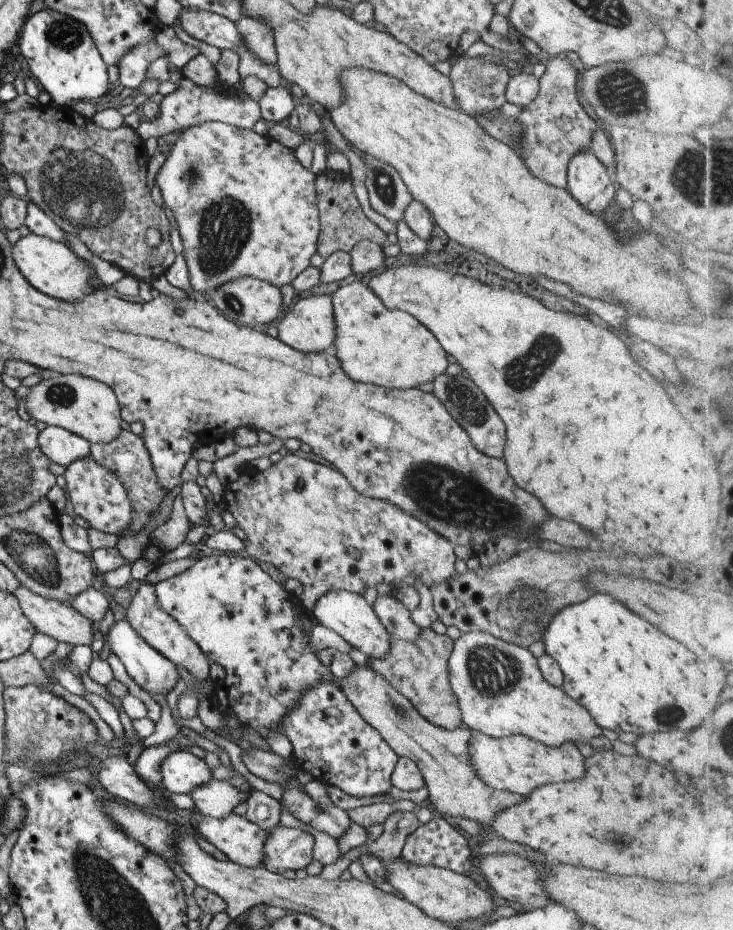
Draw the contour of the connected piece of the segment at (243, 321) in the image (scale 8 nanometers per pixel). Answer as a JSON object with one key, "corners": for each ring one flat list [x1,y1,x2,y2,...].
{"corners":[[249,275,221,284,215,290,205,292,203,298,226,320,233,322,235,325,242,325,255,330,260,330,275,323,275,318,279,316,283,306,279,288]]}

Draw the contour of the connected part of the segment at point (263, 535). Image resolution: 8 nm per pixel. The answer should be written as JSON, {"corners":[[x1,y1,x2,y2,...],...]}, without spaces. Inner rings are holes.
{"corners":[[282,454,279,462,255,472,252,478,240,472,237,480,231,480,231,484,223,487,221,498,237,528,244,532,243,551,261,562,273,564,286,579,297,580,303,588,303,594,296,599,306,612,311,611,315,600,327,590,362,595,378,582,394,587,397,584,411,586,415,580,429,589,455,573,454,546,446,538,433,532,421,520,395,508,387,500,359,494,335,468,301,458,297,454]]}

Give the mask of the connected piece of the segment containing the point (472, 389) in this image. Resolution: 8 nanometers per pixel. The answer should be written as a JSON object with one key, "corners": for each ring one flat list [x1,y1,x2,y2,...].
{"corners":[[439,374,431,380,431,383,433,385,431,394,435,396,436,400,439,400,439,404,443,404,443,408,447,410,447,414,455,420,456,424,463,428,463,432,471,440,473,448,489,458,502,459,503,444,505,444,503,422,499,420,499,416,487,403,485,396,479,391,475,382,460,375,452,377]]}

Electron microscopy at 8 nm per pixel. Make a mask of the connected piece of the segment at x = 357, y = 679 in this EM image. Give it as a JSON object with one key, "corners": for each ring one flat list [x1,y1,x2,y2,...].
{"corners":[[355,666,336,683,359,716,379,733,396,756,407,757,417,765,427,788,427,798,437,814,469,818,488,829,496,813,524,800,517,793,487,786,476,775,468,758,470,729,467,727,462,725,453,730,445,730,431,724,400,692,367,666]]}

